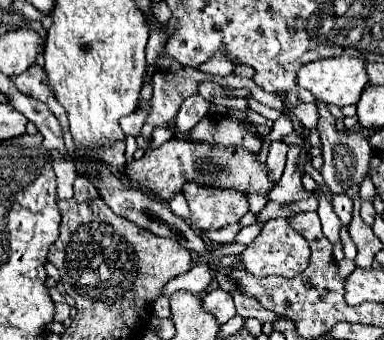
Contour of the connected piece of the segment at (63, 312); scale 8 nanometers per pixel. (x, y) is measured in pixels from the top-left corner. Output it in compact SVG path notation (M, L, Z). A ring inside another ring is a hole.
M51 287L51 289L49 289L49 293L51 293L51 299L55 301L55 321L63 323L63 321L69 317L71 307L65 303L63 295L61 295L61 293L59 293L55 287Z

